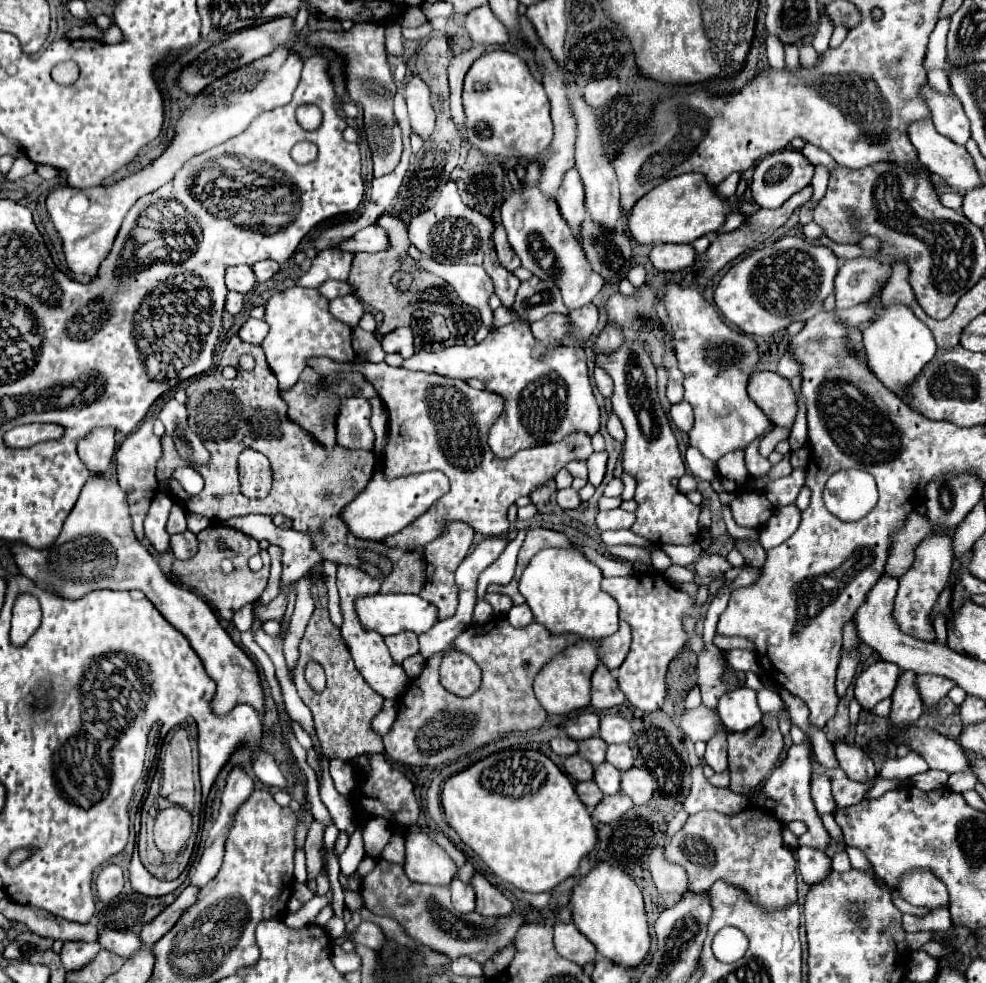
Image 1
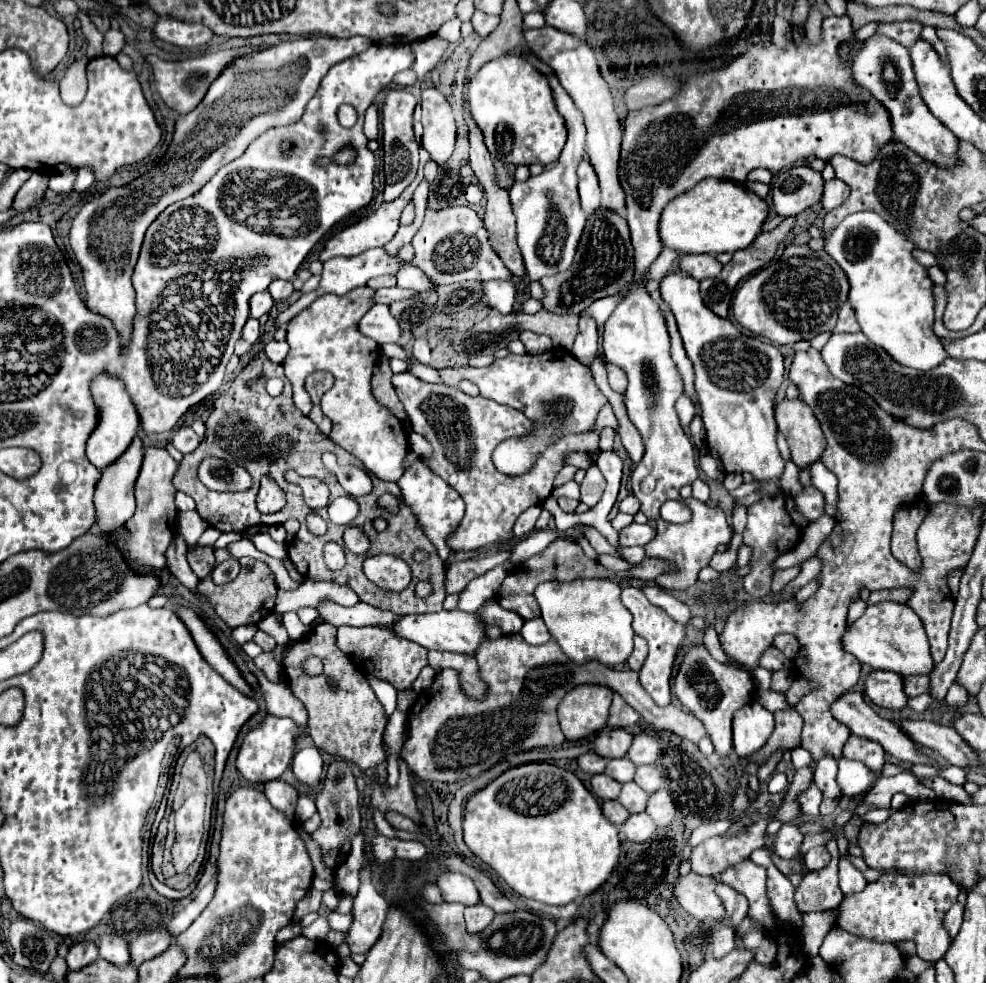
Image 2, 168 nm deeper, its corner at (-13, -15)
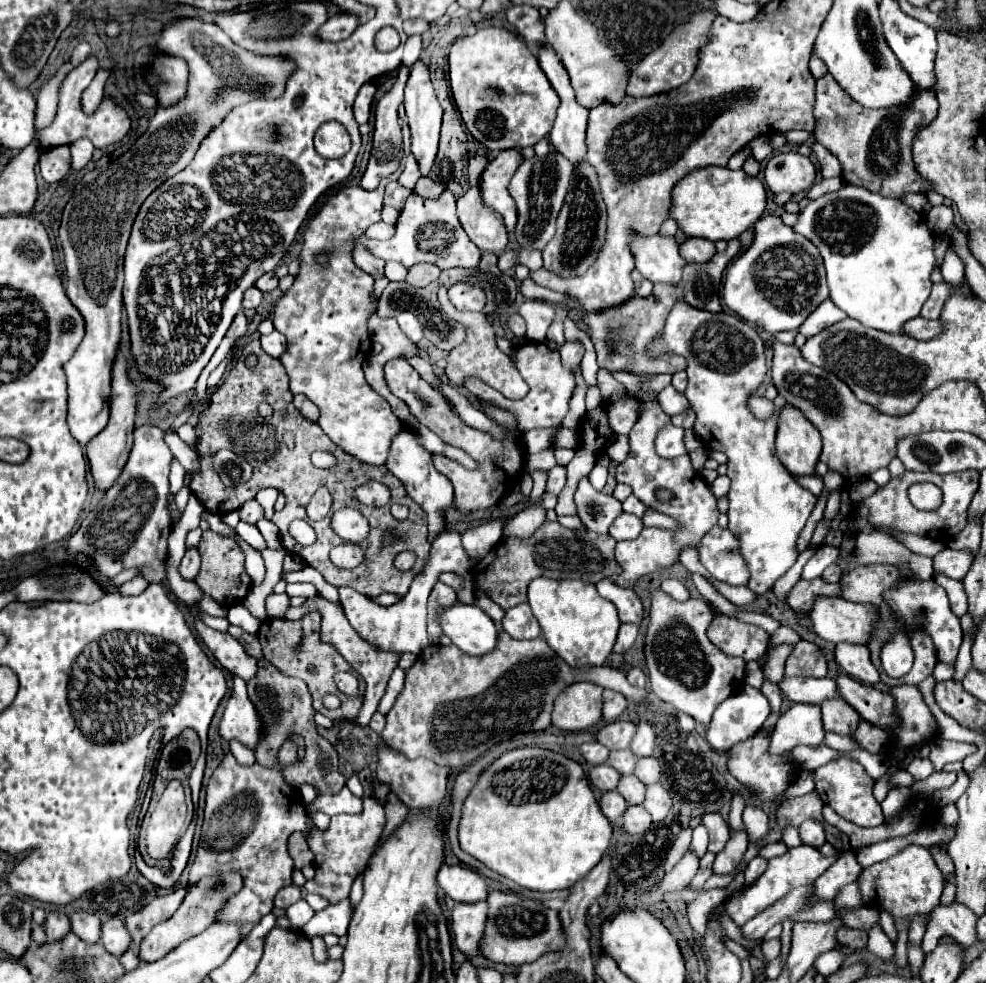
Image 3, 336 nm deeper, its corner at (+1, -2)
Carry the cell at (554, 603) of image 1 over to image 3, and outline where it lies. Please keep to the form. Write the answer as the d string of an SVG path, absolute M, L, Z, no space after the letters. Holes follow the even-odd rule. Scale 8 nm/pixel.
M533 579L529 585L529 605L537 617L549 647L571 667L605 665L617 639L619 617L611 601L603 599L589 581Z

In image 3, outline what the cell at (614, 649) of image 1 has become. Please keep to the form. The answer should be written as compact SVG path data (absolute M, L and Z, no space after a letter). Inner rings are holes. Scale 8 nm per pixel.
M623 623L619 629L619 635L617 635L617 643L613 647L613 653L621 655L621 653L629 651L635 643L635 637L637 637L637 625L635 623Z

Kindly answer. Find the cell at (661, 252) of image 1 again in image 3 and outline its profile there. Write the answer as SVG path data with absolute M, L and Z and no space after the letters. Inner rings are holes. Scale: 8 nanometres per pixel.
M689 237L681 243L681 257L687 263L707 263L715 255L715 251L715 243L701 237Z

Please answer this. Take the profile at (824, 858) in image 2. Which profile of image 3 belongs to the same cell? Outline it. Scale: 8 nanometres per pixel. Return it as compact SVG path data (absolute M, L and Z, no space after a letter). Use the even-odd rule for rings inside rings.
M805 819L799 825L799 833L801 833L801 839L807 845L811 845L811 847L817 847L817 845L823 845L825 843L825 829L823 829L823 823L821 821Z

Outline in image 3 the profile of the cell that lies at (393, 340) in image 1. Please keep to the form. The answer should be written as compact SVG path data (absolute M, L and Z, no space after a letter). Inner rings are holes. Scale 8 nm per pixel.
M403 311L403 313L397 315L395 319L397 319L401 331L403 331L413 343L419 343L419 341L423 339L423 327L421 327L421 323L417 321L417 317L415 317L411 311Z

